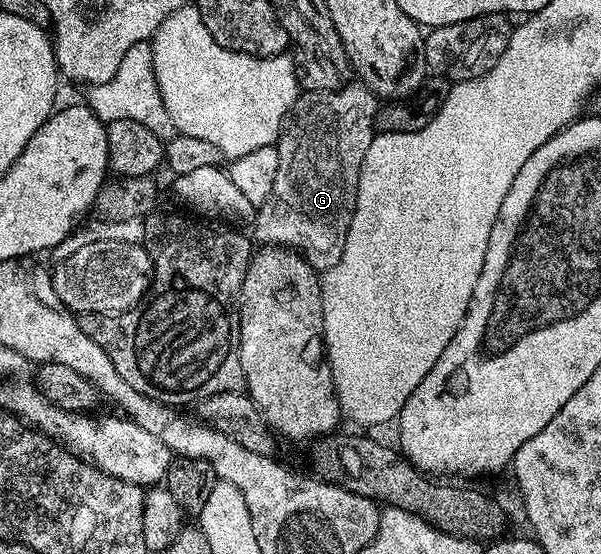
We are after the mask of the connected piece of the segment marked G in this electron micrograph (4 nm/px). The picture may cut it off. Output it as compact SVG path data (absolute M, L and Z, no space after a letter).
M343 83L330 92L302 92L299 95L282 125L282 134L276 145L280 166L276 166L276 182L272 182L272 194L268 194L252 220L253 235L256 240L258 235L259 245L289 246L299 252L319 274L336 266L336 262L340 262L340 254L344 254L344 242L354 217L360 166L376 135L374 119L380 101L374 93L369 92L365 84L353 83Z

